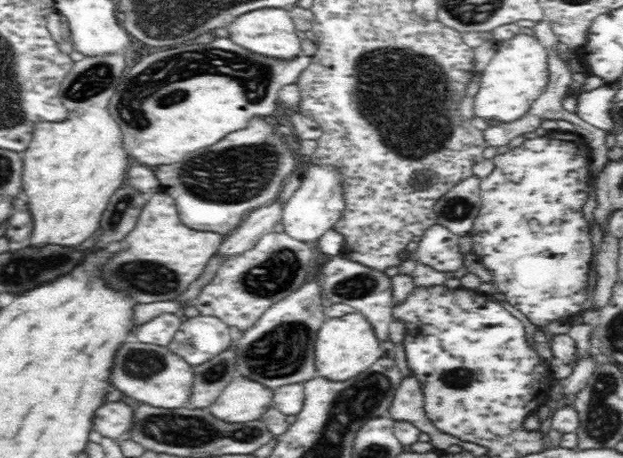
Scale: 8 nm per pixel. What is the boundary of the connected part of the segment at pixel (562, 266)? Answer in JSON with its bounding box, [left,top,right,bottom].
[468,131,595,328]

